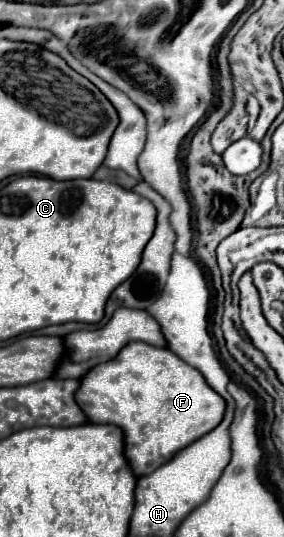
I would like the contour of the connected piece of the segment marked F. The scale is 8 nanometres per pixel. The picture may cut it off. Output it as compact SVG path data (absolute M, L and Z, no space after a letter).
M145 343L125 345L119 351L117 359L111 359L109 363L103 363L101 367L89 371L81 379L81 391L77 391L77 403L81 403L81 409L89 415L93 423L113 423L123 429L125 457L137 477L153 473L155 469L171 461L177 451L185 449L189 443L213 431L221 423L227 409L225 399L217 395L215 389L209 387L205 377L195 367L189 367L169 349L159 349Z

